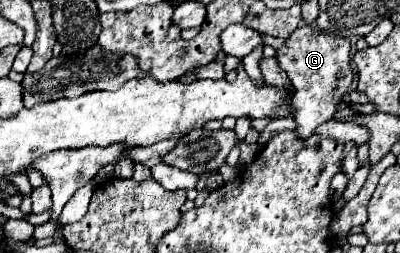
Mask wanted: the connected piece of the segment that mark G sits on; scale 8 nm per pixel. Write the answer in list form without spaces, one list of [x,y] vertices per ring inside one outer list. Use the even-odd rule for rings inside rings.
[[[309,24],[299,26],[285,44],[275,54],[279,68],[287,72],[293,84],[293,106],[295,106],[295,122],[297,134],[307,138],[315,132],[315,128],[333,118],[337,106],[343,102],[343,96],[349,92],[353,82],[353,66],[351,66],[351,42],[341,36],[323,34]]]

